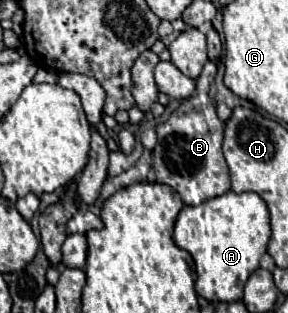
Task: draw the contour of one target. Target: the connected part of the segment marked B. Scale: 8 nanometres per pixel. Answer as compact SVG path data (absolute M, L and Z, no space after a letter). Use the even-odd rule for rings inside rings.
M206 62L202 74L196 80L196 92L186 98L164 124L156 126L158 144L152 150L156 182L172 186L184 200L184 204L202 204L214 196L220 196L230 190L228 166L222 156L222 138L224 124L216 114L216 106L208 96L210 82L216 76L216 62ZM204 88L204 96L198 92Z

